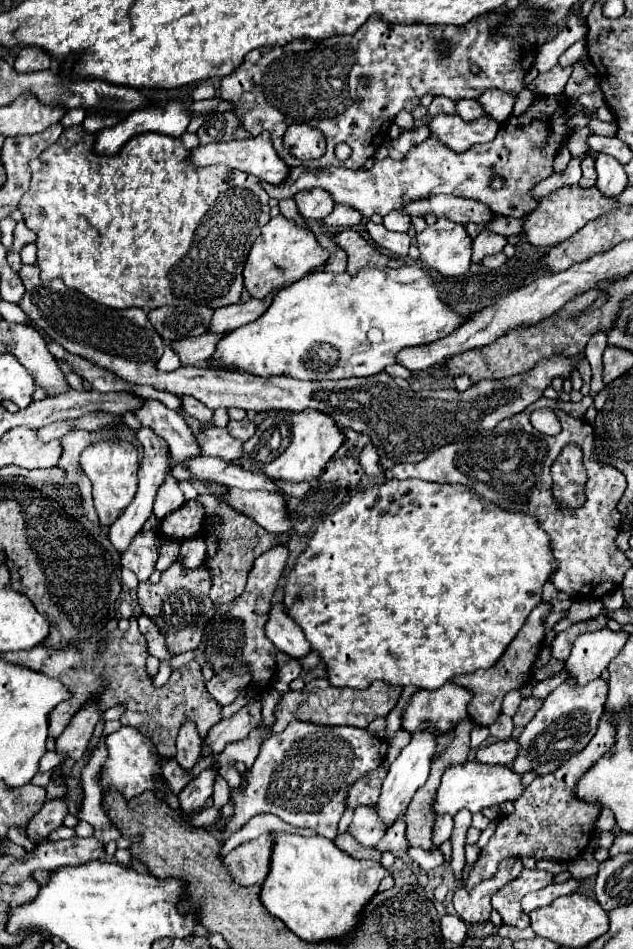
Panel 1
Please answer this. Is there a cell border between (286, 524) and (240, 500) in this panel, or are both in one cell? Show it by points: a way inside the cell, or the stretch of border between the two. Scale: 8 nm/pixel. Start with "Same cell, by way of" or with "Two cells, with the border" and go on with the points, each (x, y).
Same cell, by way of (276, 525), (262, 506)

